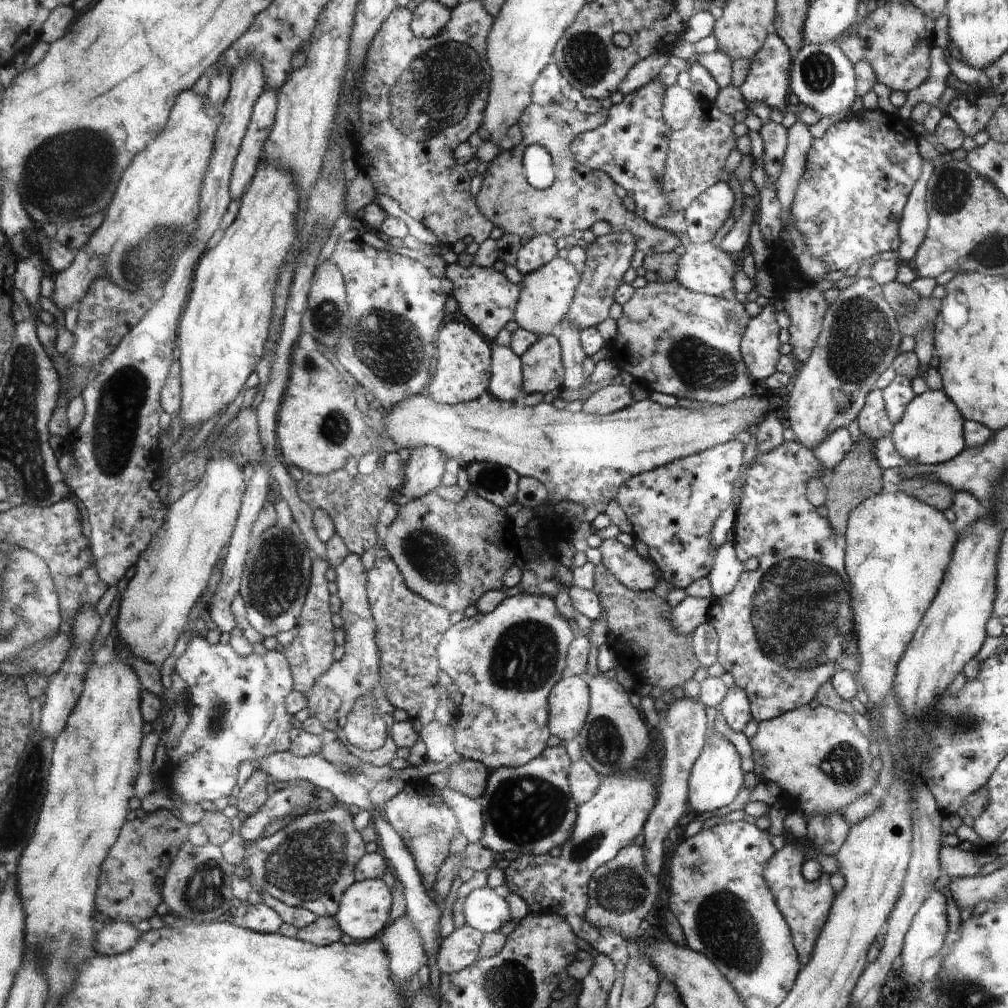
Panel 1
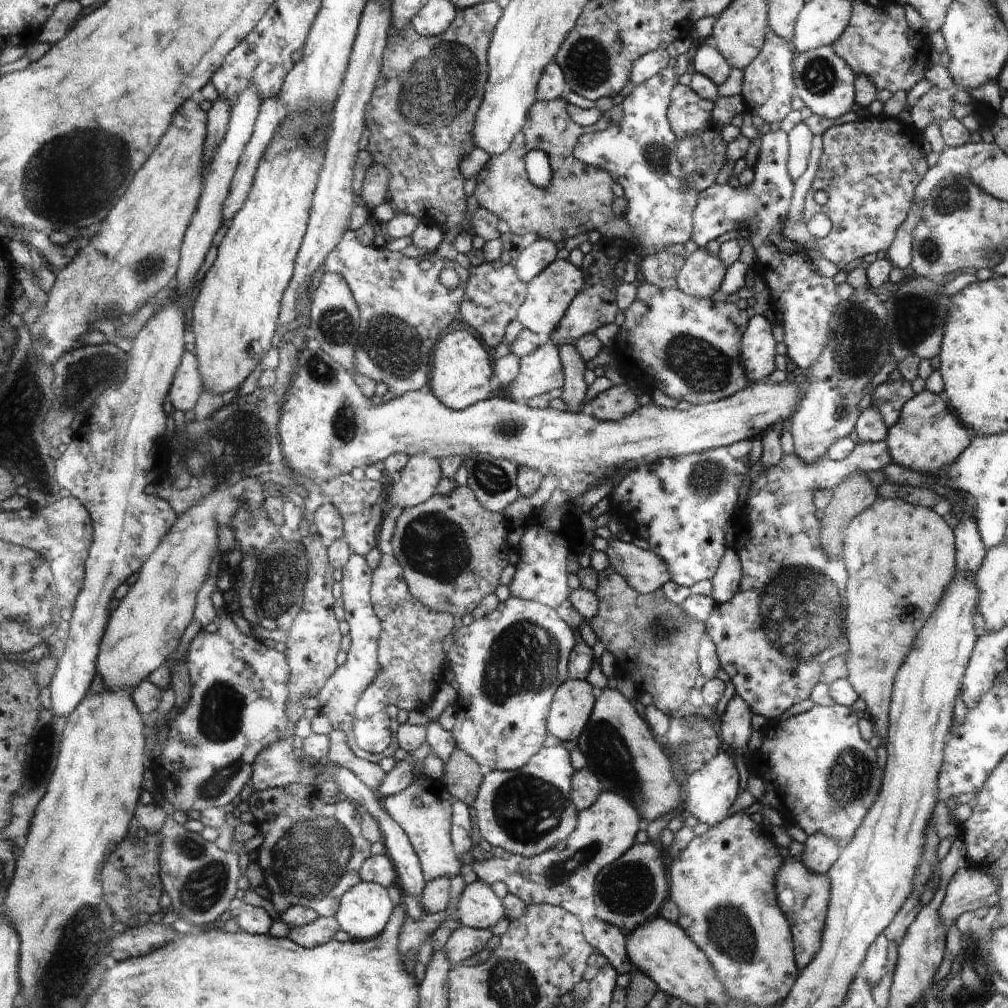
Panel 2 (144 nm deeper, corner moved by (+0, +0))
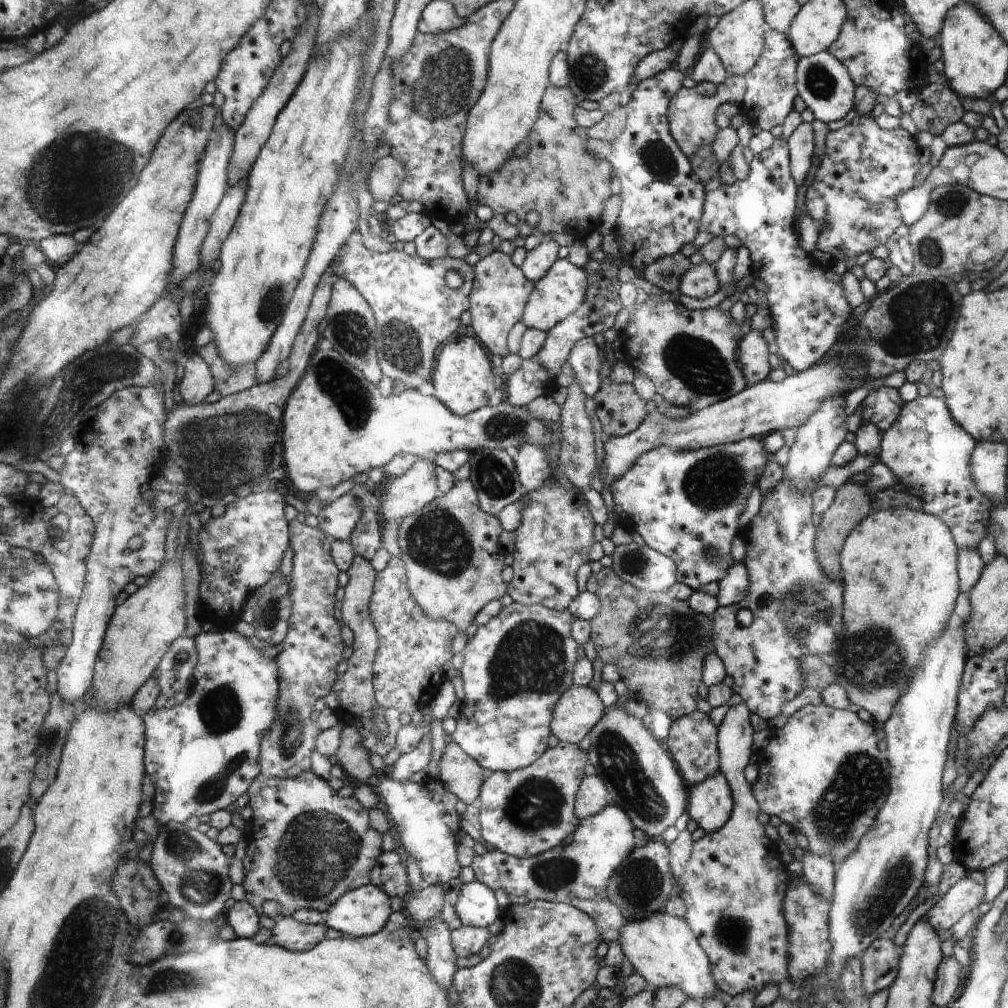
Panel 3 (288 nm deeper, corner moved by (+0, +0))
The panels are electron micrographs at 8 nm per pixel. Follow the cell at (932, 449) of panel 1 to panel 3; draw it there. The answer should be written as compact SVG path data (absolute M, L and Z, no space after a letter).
M917 396L915 400L905 402L905 408L901 408L901 420L881 436L879 462L897 474L901 488L921 496L925 502L923 512L941 518L941 522L953 532L957 546L977 548L985 538L993 504L973 486L969 460L977 442L971 434L961 430L955 420L951 420L947 410L949 408L945 408L943 400L935 396Z

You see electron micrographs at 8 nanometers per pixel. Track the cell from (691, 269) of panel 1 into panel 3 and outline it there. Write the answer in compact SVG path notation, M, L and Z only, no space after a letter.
M701 262L697 266L691 264L691 268L679 280L679 292L695 300L705 300L711 294L715 294L719 288L721 282L717 278L717 268L715 264L709 262Z

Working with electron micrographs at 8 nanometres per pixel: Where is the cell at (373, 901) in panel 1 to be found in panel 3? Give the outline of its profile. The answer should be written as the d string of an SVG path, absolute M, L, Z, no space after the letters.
M371 882L369 886L347 892L329 912L329 916L329 928L341 930L345 936L377 936L393 918L391 896Z

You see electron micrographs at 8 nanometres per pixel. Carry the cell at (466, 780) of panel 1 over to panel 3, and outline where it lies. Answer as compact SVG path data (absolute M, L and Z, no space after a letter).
M455 740L449 742L443 760L439 762L441 766L441 782L455 794L459 796L461 802L477 806L481 798L481 790L485 786L483 780L483 766L461 748Z

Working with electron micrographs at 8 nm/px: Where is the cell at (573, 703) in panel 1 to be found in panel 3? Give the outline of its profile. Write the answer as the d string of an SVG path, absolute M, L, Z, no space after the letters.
M569 686L557 702L553 718L553 736L559 742L577 744L603 716L603 706L589 686Z

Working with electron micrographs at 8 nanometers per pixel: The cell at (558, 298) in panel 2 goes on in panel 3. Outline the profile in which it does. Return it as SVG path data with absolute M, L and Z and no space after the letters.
M557 260L557 264L553 264L553 268L547 272L547 276L539 282L535 282L535 290L531 300L527 302L525 308L525 316L523 316L523 324L527 328L533 330L543 330L543 332L551 332L557 324L561 324L569 314L573 314L585 300L587 296L587 288L585 288L585 270L575 266L573 262L565 260Z

